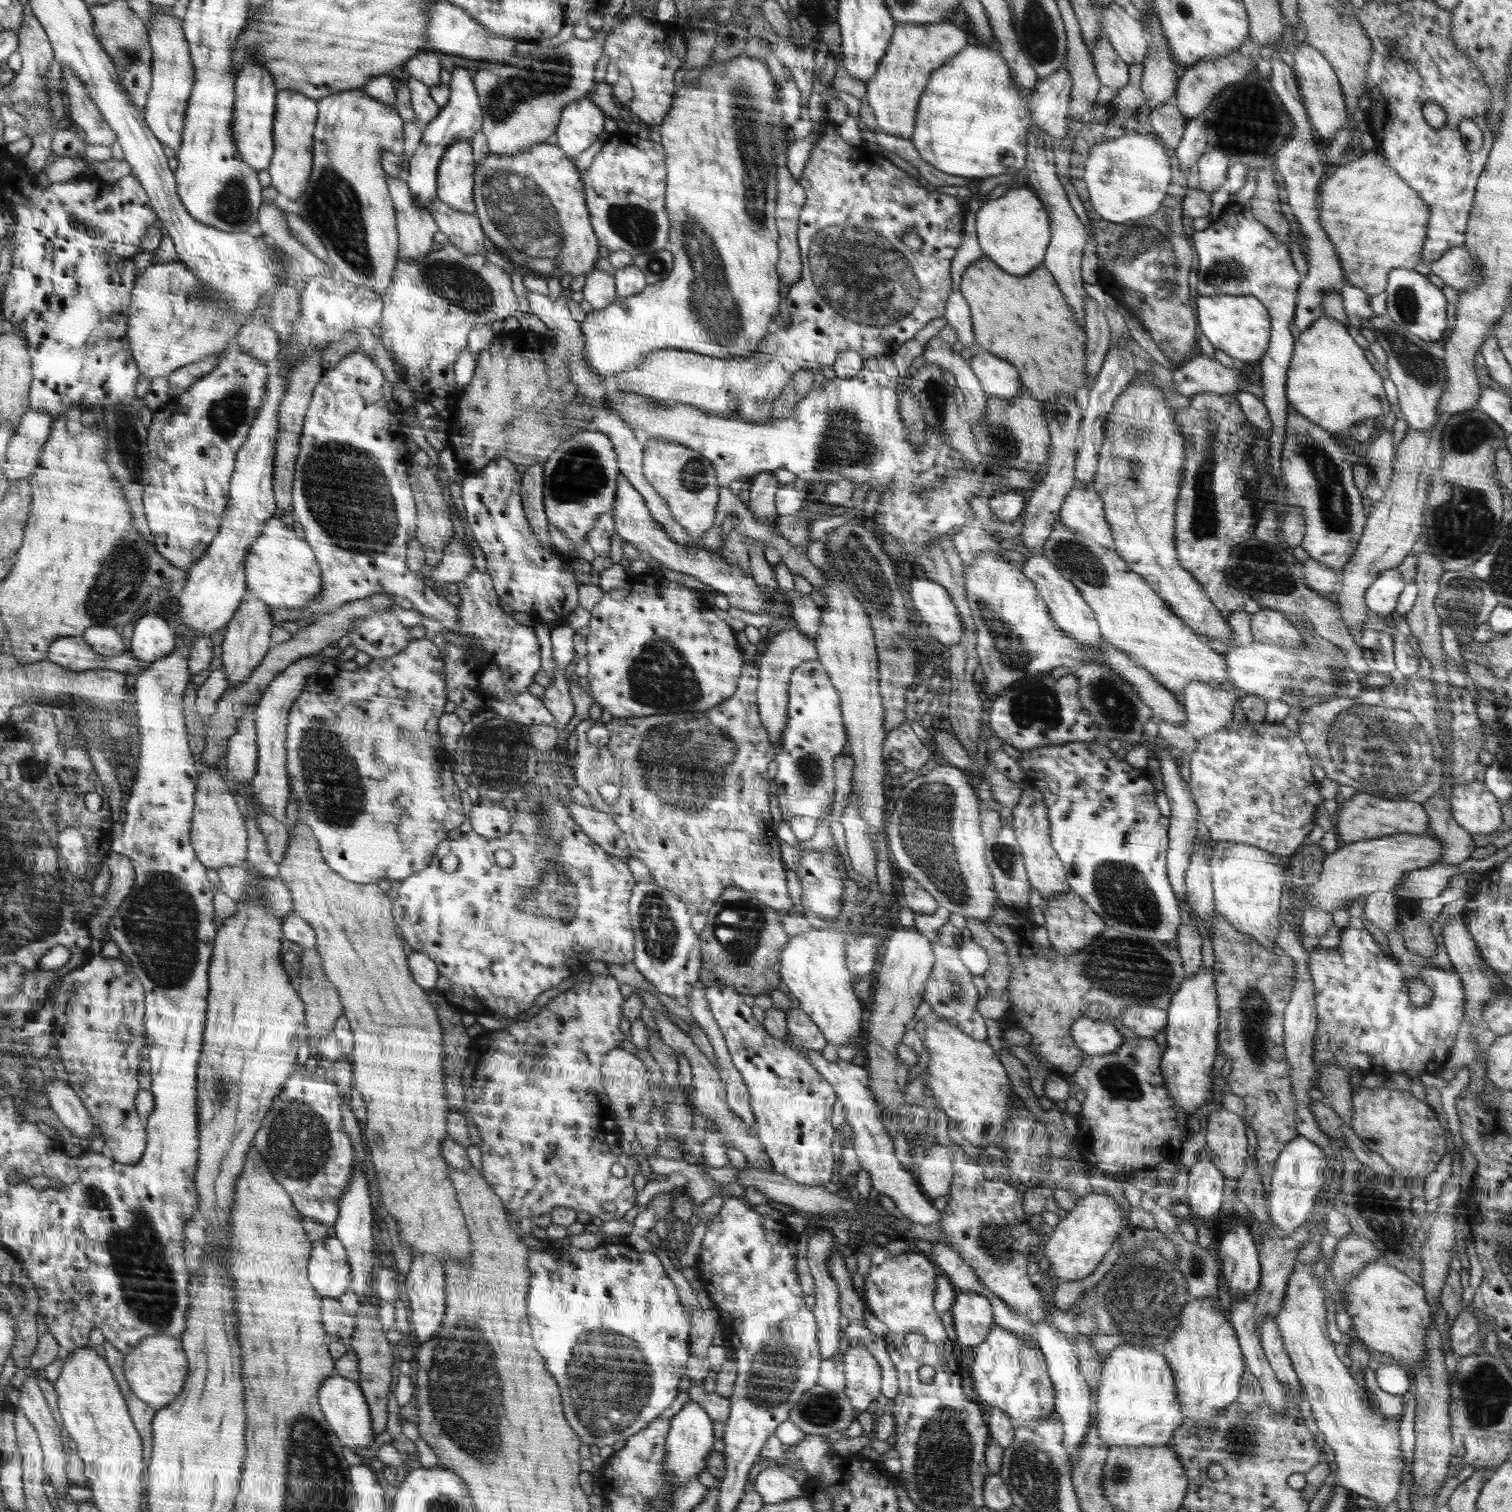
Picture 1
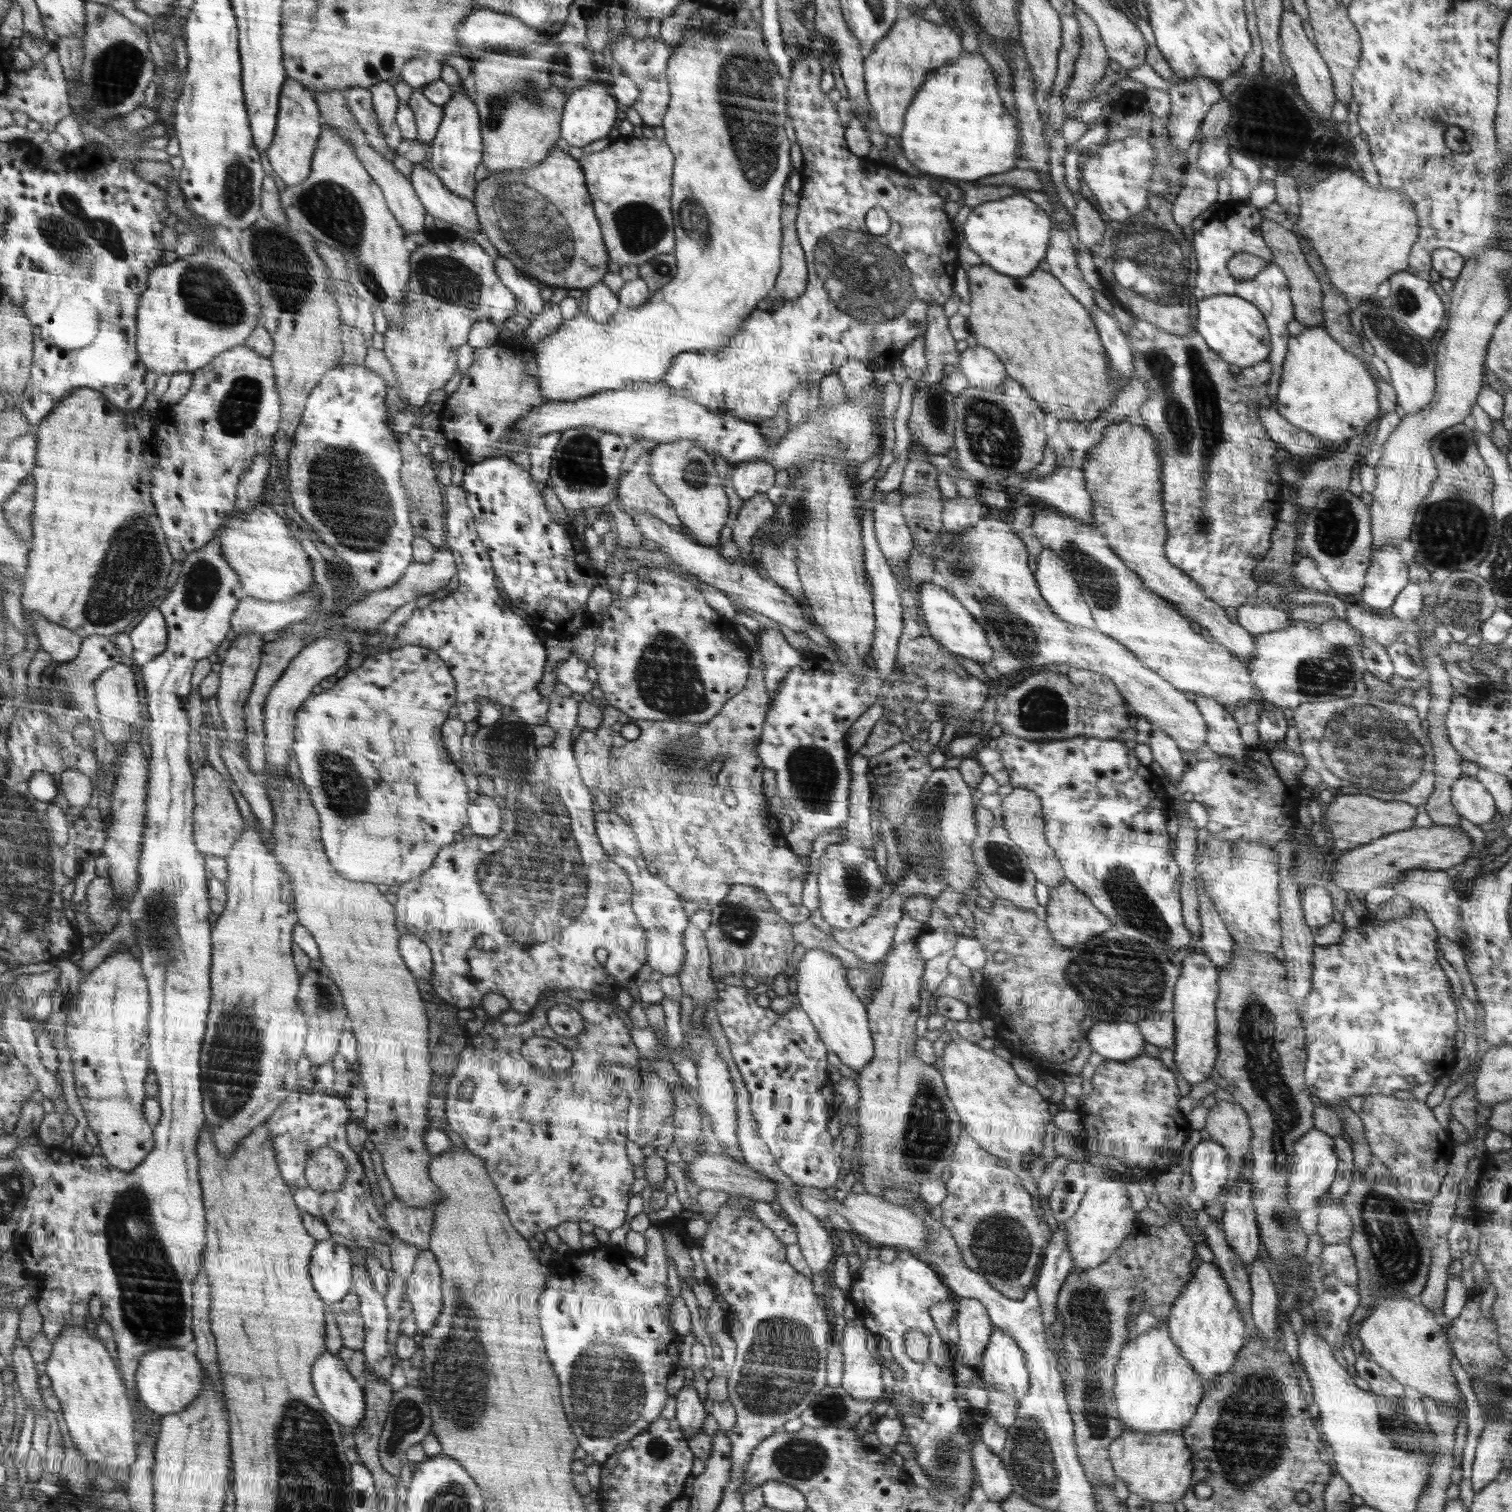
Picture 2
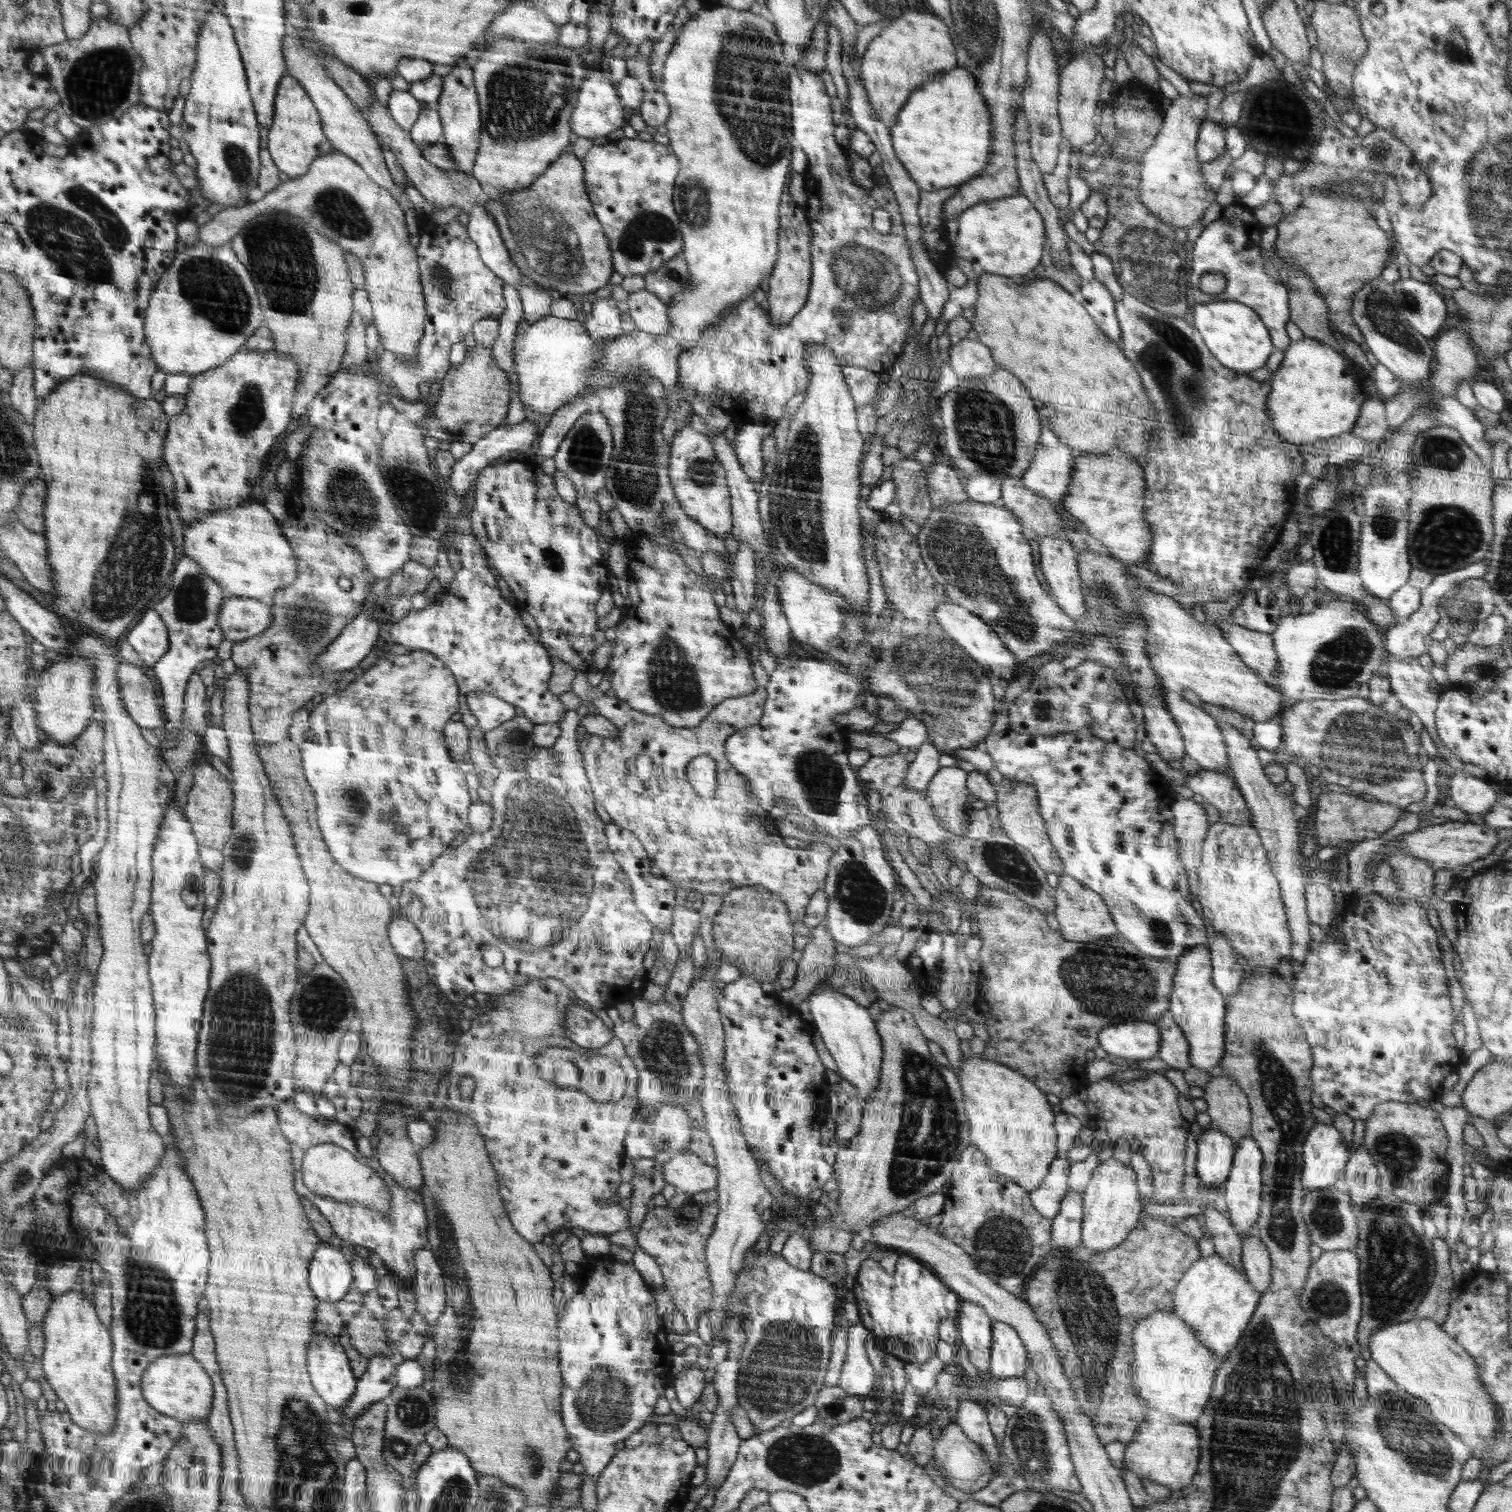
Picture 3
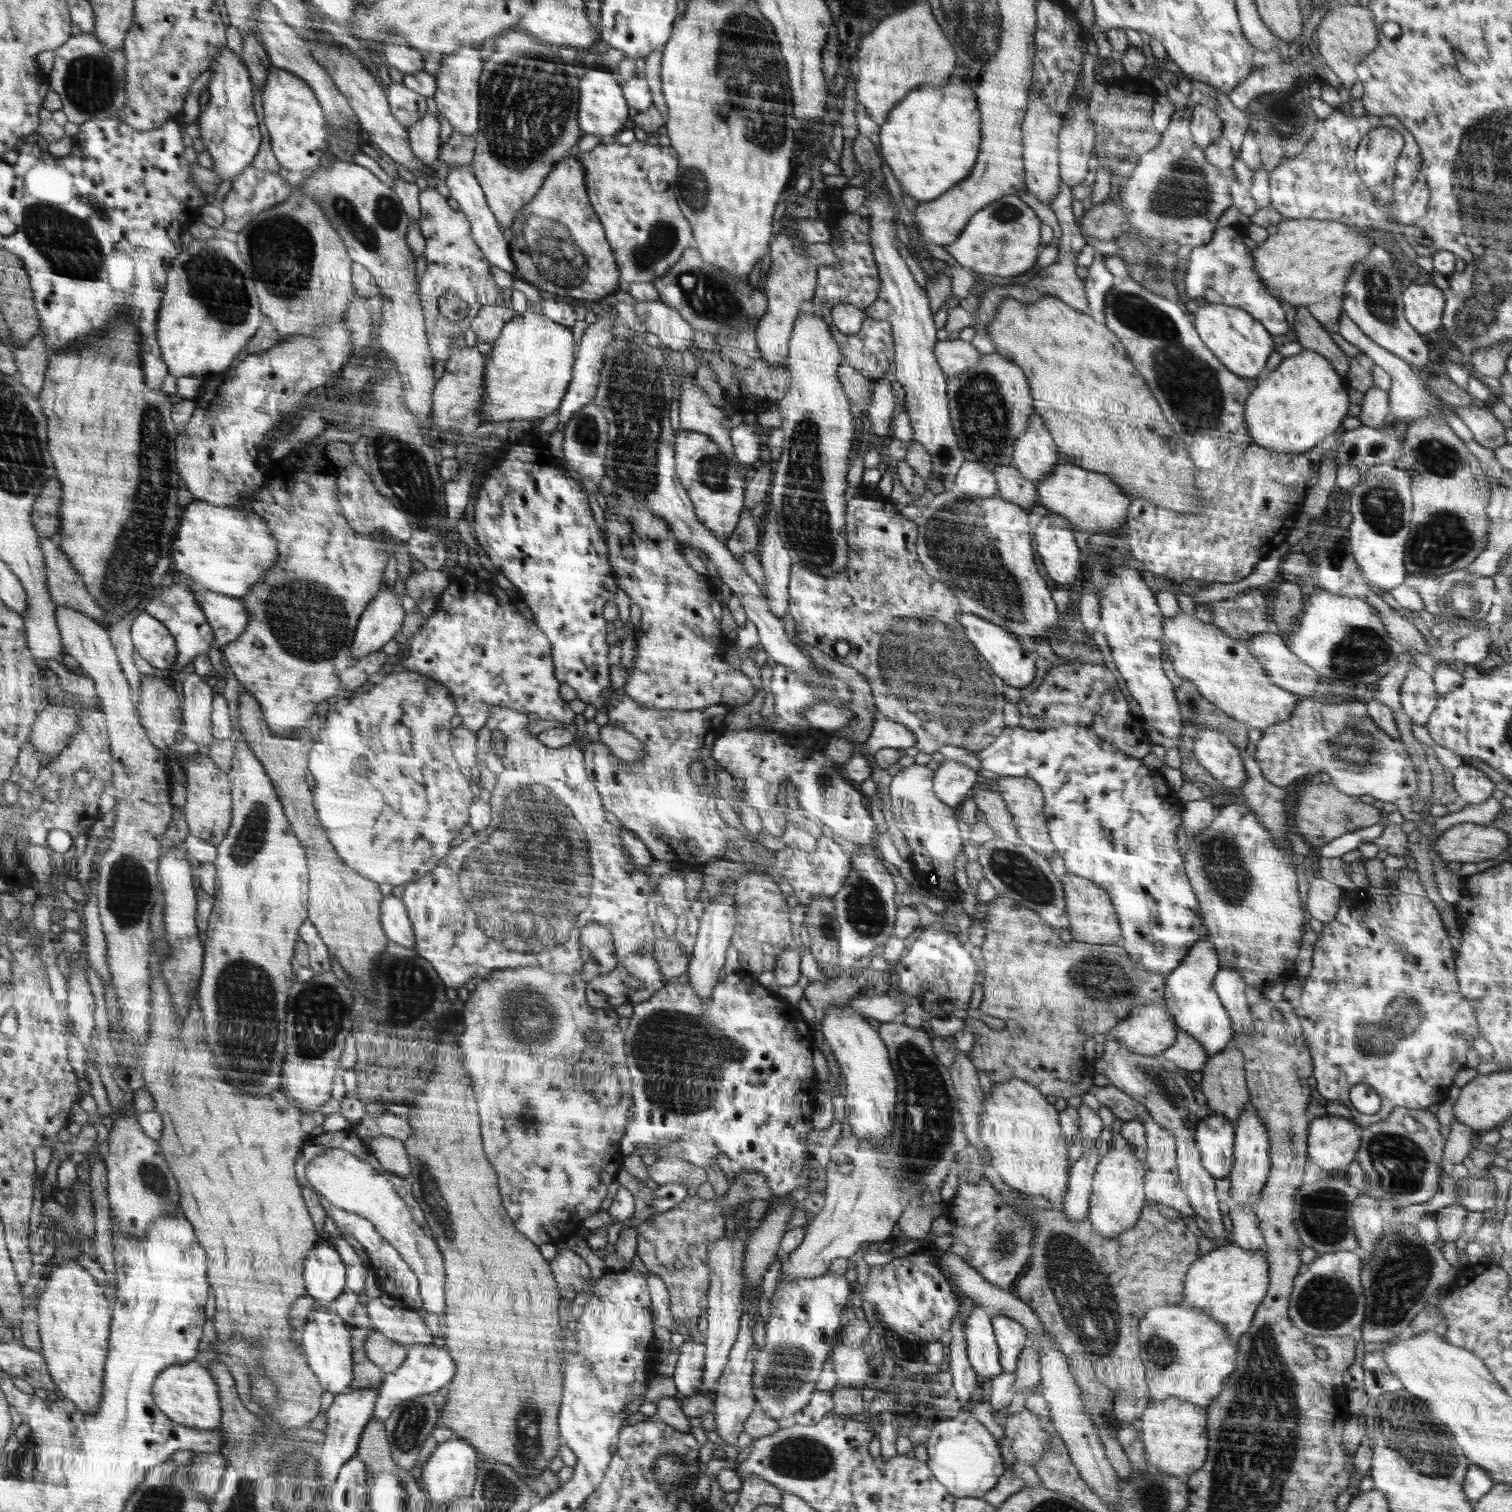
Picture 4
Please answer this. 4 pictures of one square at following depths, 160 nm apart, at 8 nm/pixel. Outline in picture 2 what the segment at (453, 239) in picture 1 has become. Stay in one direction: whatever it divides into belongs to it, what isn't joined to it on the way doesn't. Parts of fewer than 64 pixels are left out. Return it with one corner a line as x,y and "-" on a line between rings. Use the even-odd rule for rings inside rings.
415,163
412,167
410,179
424,208
434,218
445,220
449,226
458,224
478,235
482,226
473,201
450,192
431,168
428,170
420,163

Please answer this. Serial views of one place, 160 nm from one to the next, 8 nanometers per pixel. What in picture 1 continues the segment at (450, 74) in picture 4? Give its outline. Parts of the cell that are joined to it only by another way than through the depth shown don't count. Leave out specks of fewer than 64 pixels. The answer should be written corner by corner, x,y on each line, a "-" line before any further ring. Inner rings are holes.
471,141
451,144
439,164
438,198
453,209
475,214
475,200
472,200
474,186
474,160

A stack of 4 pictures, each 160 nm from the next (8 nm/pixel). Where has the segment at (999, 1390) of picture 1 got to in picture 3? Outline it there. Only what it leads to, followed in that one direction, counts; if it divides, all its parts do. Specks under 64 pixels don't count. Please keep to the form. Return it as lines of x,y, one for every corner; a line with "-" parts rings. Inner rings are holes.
994,1322
991,1368
987,1376
1000,1379
1022,1378
1028,1364
1026,1345
1012,1325

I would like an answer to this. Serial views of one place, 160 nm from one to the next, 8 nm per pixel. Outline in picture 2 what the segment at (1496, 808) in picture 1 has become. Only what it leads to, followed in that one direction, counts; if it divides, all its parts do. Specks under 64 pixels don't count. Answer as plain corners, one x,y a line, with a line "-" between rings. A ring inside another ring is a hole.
1463,775
1454,781
1451,802
1464,820
1476,826
1492,822
1497,813
1493,797
1475,777

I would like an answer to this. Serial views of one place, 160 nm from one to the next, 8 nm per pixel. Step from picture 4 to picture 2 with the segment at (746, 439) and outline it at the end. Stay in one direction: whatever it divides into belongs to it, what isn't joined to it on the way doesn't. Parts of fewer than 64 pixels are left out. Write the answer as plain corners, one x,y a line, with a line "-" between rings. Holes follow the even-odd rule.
760,459
735,464
732,471
732,484
736,494
745,501
760,492
765,493
775,484
776,471
774,465

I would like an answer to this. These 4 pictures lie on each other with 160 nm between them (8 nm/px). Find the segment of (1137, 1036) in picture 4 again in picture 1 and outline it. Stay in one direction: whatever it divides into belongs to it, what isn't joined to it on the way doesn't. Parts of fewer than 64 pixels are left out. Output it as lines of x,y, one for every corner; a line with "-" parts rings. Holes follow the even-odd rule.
1086,1016
1072,1023
1071,1035
1080,1050
1092,1055
1116,1053
1123,1038
1112,1023
1092,1020

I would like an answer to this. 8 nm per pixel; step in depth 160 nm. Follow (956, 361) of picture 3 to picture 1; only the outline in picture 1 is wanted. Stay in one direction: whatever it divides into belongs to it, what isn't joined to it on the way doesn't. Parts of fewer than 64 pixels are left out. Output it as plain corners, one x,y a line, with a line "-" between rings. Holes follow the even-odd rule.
986,350
973,354
970,360
972,372
988,395
1014,399
1026,391
1020,377
1020,369
1010,361
1000,360

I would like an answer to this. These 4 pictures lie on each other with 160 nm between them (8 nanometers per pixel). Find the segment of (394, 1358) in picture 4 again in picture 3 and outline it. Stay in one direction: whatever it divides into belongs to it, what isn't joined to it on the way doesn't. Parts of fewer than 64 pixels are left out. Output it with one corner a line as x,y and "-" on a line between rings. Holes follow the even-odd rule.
362,1306
360,1311
345,1323
345,1328
350,1335
352,1346
364,1358
391,1356
384,1324
376,1320
368,1308

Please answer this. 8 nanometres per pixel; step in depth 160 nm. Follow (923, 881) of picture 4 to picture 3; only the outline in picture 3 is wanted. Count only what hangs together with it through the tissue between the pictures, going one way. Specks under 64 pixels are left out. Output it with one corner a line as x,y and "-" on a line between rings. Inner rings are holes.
924,741
916,753
916,758
910,762
904,785
926,795
928,783
932,781
936,772
941,768
939,764
941,752
929,741

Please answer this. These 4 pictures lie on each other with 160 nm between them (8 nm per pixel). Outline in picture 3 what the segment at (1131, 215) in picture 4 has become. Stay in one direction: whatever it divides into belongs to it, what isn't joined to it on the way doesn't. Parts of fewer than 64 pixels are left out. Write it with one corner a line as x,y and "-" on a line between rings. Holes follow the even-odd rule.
1180,95
1178,99
1172,100
1170,107
1165,110
1154,144
1143,154
1139,163
1140,202
1175,231
1179,228
1188,230
1200,222
1204,212
1216,200
1217,192
1206,187
1207,184
1201,177
1202,161
1198,158
1195,147
1207,108
1206,96
1202,95

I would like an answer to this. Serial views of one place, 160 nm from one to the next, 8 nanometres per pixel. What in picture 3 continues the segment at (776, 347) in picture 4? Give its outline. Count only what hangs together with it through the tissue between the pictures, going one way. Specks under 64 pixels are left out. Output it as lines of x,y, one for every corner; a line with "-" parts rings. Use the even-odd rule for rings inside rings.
788,192
782,194
780,202
780,234
778,234
778,258
772,272
770,290
767,293
767,301
770,303
770,310
767,312
773,318
776,327
788,324
803,311
803,305
807,304
811,291
811,264
812,246
814,242
810,222
807,220
807,213
803,207
796,204

